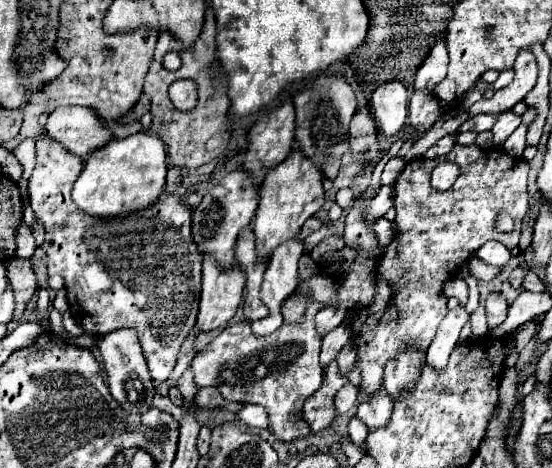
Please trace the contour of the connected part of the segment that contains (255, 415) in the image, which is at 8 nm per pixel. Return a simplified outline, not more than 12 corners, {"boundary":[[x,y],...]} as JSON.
{"boundary":[[242,405],[236,421],[242,427],[268,427],[268,411]]}

